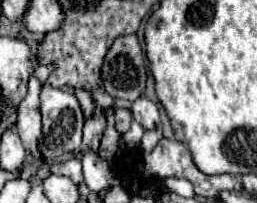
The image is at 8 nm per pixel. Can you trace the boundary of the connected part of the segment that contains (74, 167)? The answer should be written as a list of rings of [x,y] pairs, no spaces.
[[[69,159],[67,163],[61,163],[61,165],[53,165],[51,167],[51,173],[53,175],[65,175],[65,177],[71,177],[75,181],[75,185],[83,185],[83,173],[81,173],[81,161],[77,159]]]

